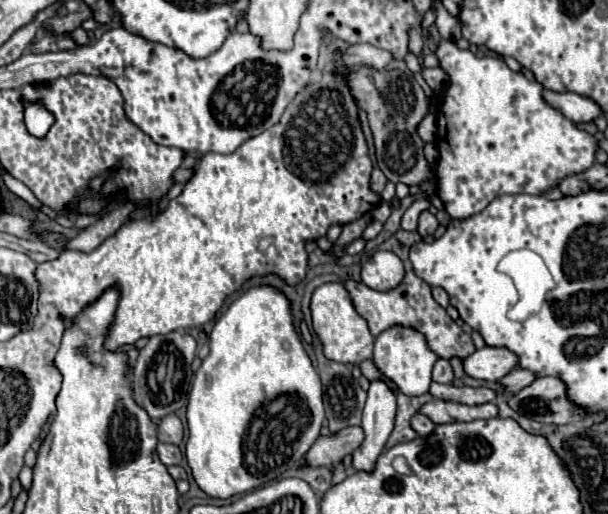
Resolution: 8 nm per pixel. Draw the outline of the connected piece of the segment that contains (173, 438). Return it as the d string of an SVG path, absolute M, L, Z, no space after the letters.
M176 413L166 415L166 417L158 423L158 439L160 439L162 443L180 445L182 437L184 437L184 427L182 427L182 421L176 417Z

